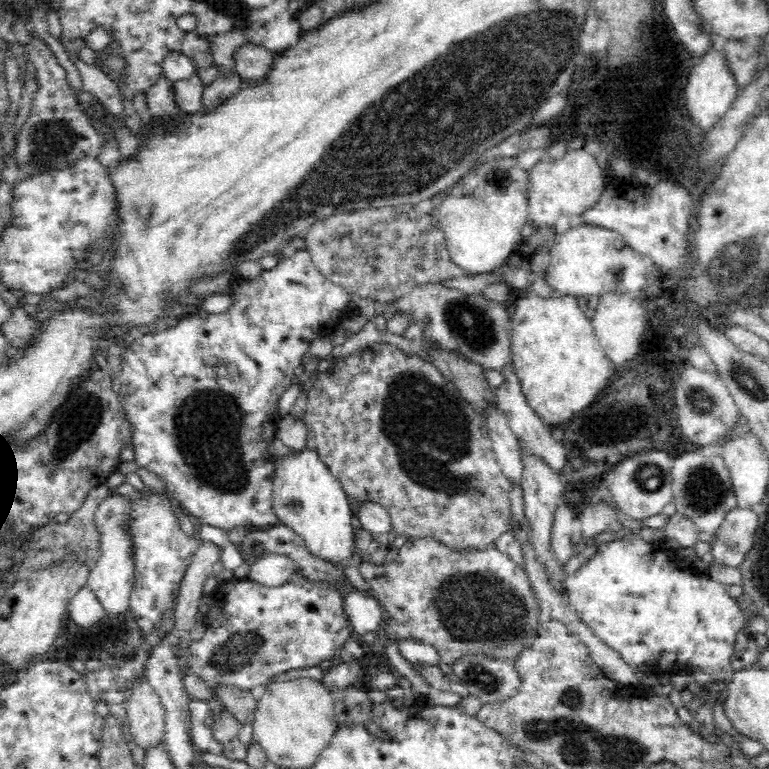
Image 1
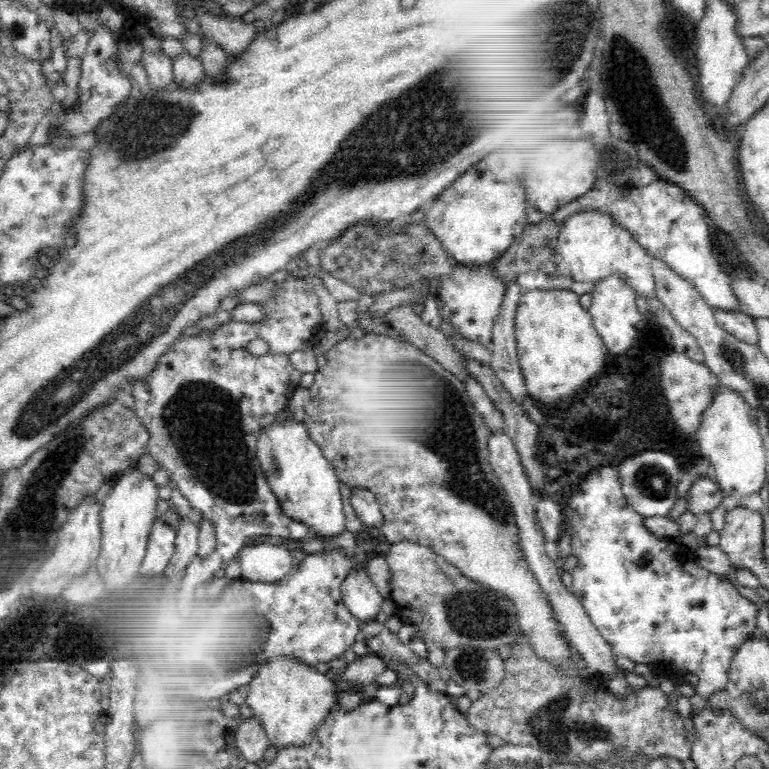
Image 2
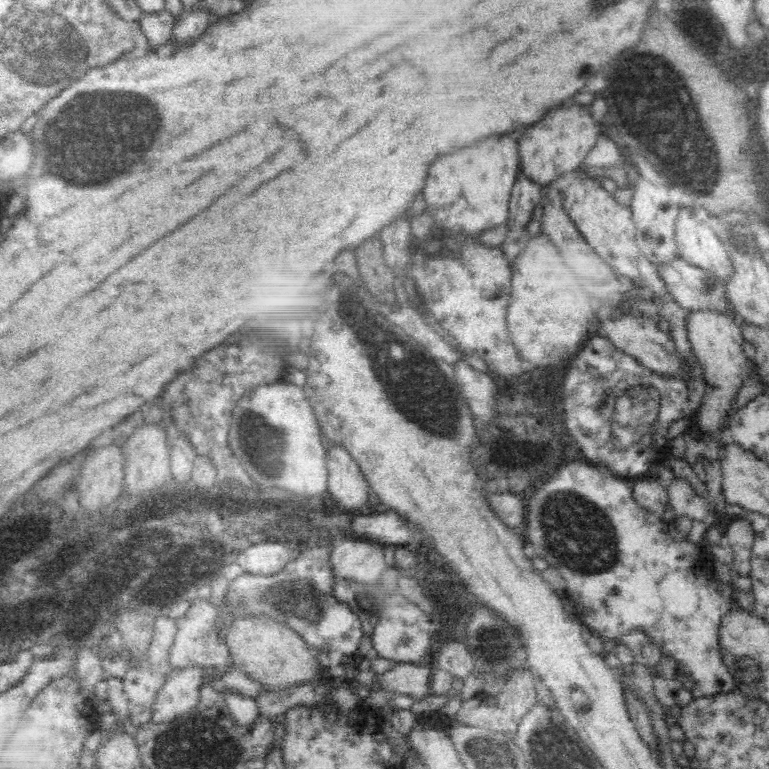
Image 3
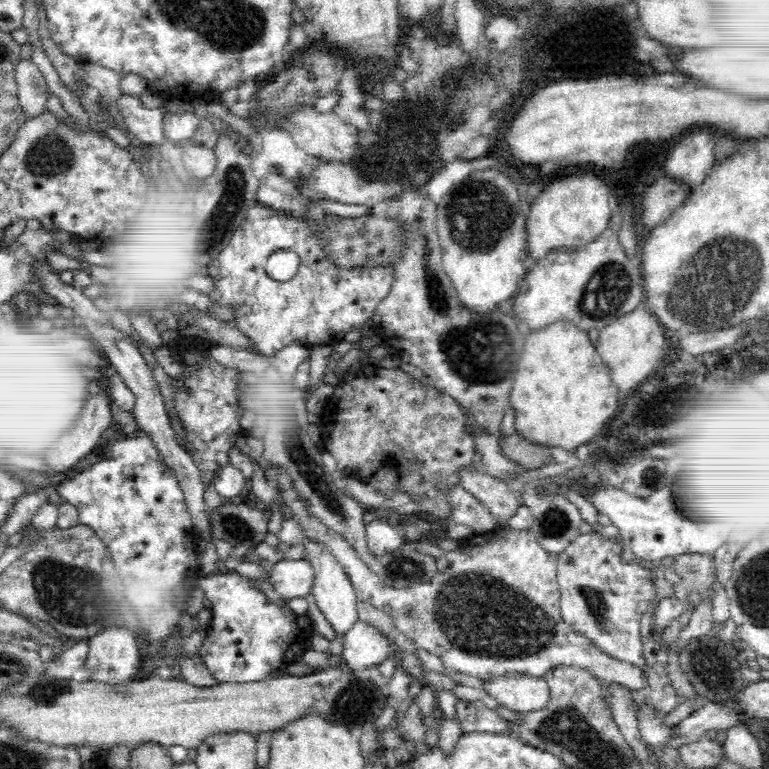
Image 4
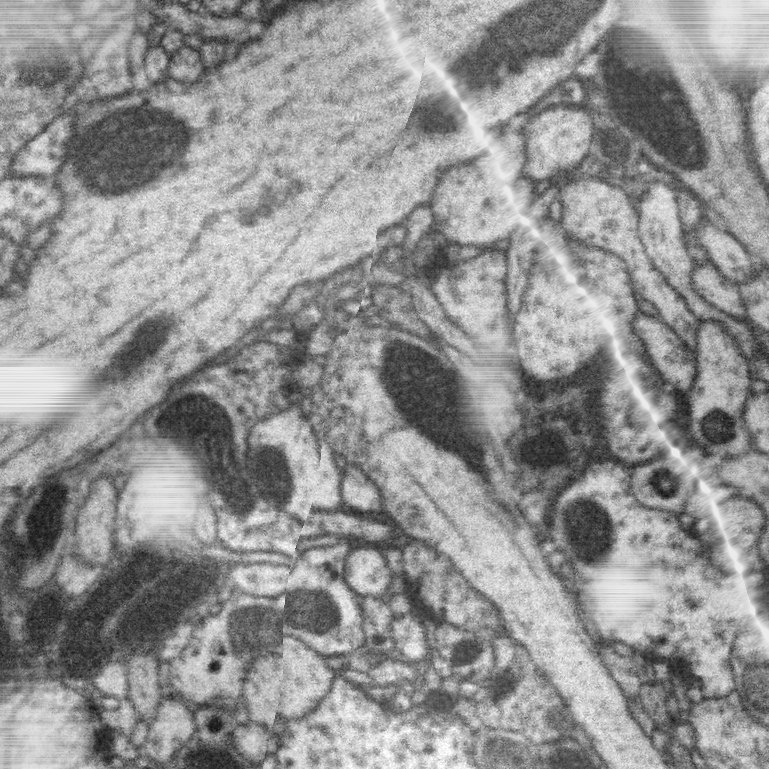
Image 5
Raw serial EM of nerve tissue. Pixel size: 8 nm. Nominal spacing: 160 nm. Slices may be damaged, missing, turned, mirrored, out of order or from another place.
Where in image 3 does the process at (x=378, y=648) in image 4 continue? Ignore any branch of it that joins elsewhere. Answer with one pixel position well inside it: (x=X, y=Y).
(x=354, y=560)

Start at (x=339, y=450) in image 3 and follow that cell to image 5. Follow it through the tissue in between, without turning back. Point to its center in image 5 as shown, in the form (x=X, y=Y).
(x=359, y=492)

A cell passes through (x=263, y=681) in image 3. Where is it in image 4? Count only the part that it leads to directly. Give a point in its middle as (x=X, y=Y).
(x=319, y=764)

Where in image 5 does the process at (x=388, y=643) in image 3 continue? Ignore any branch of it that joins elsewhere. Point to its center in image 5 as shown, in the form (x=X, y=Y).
(x=410, y=635)

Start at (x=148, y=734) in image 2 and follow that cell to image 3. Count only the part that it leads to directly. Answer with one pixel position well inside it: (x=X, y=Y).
(x=179, y=694)

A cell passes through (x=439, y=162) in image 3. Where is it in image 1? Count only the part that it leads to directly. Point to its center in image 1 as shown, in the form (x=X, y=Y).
(x=482, y=220)

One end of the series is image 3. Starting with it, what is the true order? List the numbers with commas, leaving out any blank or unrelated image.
3, 5, 2, 1, 4

